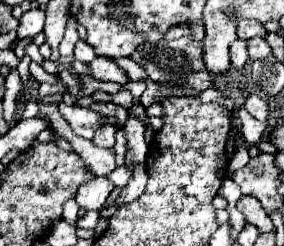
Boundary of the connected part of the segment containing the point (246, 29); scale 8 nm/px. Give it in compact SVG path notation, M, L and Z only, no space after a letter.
M240 20L238 22L238 36L240 38L254 38L254 36L264 36L266 28L258 20Z

